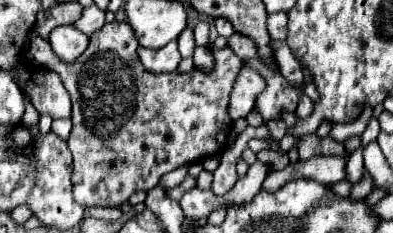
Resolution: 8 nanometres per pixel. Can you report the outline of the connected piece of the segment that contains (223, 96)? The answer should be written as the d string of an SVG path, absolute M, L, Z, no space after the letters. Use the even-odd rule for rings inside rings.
M126 21L104 23L94 31L86 53L74 63L64 63L54 57L48 39L42 39L36 29L28 37L26 59L36 65L54 69L72 97L72 133L68 139L74 155L74 199L86 209L92 205L112 207L122 205L134 191L150 191L156 187L164 173L170 173L182 165L204 161L224 151L232 129L232 117L228 111L230 93L242 67L242 59L226 45L224 49L212 49L212 71L194 69L190 73L150 73L138 61L138 41Z

